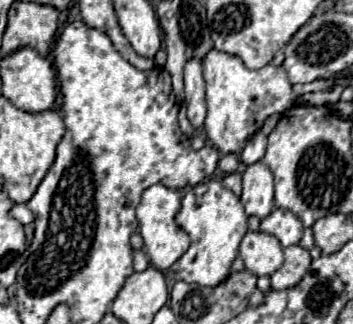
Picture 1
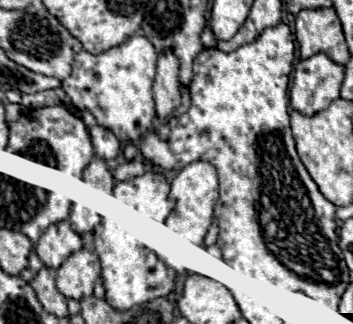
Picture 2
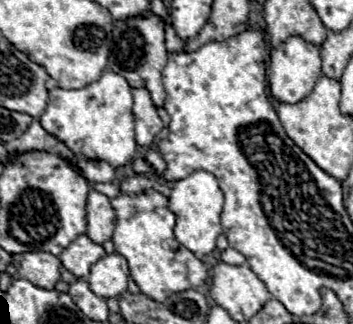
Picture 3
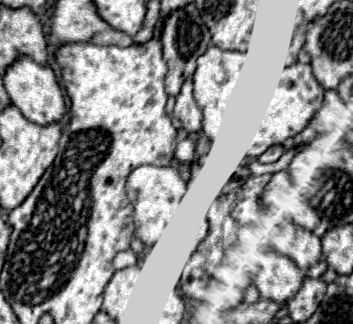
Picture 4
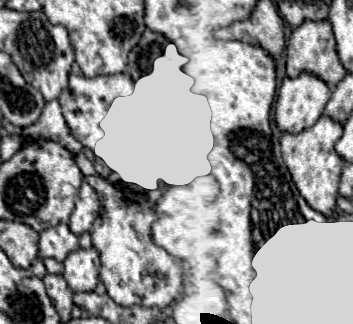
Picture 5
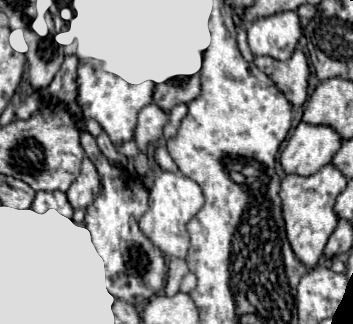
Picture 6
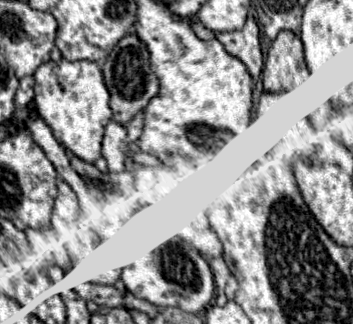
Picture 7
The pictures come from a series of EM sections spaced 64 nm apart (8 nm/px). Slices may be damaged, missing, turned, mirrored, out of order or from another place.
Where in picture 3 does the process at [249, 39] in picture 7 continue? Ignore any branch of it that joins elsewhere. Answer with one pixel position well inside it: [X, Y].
[231, 16]

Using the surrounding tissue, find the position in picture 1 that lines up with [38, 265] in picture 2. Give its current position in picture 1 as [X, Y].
[303, 247]

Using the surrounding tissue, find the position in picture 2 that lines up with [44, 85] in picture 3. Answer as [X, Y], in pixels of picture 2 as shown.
[71, 49]

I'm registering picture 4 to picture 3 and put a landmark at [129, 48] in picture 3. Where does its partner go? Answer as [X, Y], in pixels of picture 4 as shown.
[186, 29]

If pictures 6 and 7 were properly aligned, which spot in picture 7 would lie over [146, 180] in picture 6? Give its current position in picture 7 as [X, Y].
[126, 182]

